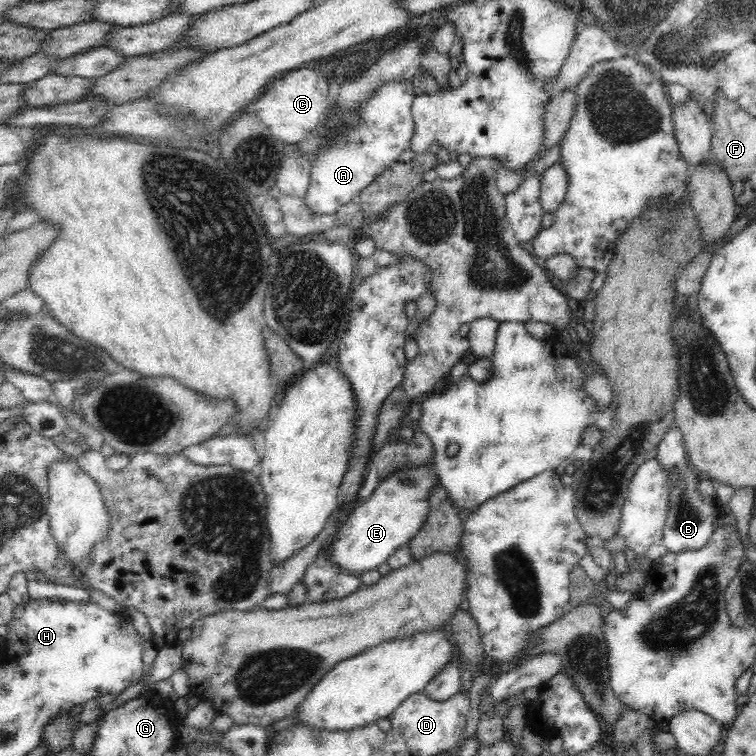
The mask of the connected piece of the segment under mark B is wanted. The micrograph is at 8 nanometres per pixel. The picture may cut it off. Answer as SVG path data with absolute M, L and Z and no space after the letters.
M674 425L659 443L655 457L666 472L669 486L669 506L664 524L662 524L662 544L668 553L700 550L710 540L718 519L716 504L705 499L699 492L698 472L691 466L684 447L680 429Z

